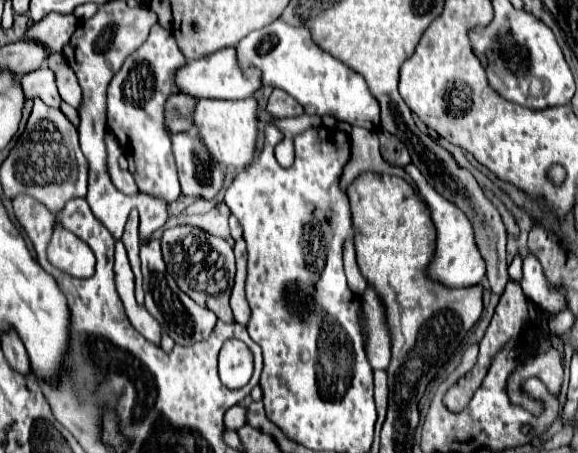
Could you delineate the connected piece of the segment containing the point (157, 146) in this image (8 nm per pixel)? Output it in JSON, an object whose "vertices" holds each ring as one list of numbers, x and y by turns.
{"vertices":[[155,24,149,38,133,56,129,56,129,60,125,60,107,88,107,126,115,132,129,160,129,172,143,194,163,198,167,204,179,198,181,188,171,152,171,136,163,128,163,106,169,94,177,94,173,74,185,62,171,32]]}

